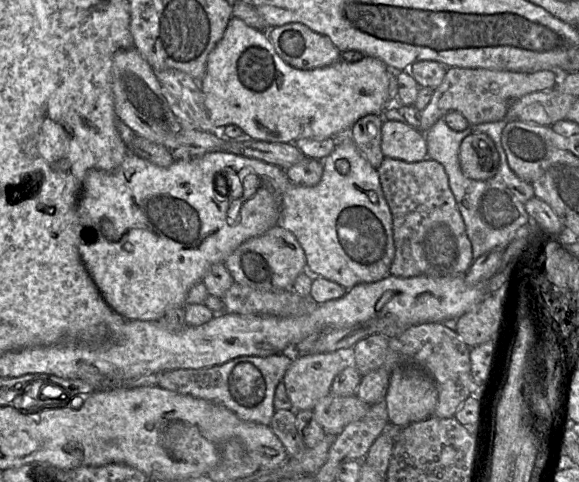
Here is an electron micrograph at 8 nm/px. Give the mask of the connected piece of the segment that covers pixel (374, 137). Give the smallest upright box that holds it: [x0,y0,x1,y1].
[349,114,384,168]

